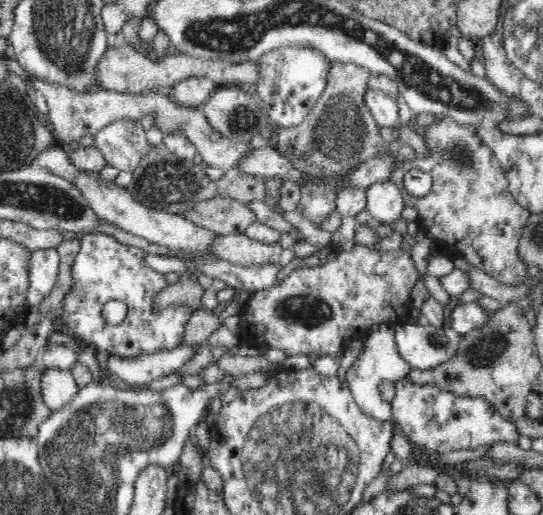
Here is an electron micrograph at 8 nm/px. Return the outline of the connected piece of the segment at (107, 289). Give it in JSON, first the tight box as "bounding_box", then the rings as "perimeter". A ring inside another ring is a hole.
{"bounding_box":[62,231,193,358],"perimeter":[[[91,231],[80,238],[80,252],[76,256],[76,262],[72,266],[72,278],[74,286],[64,302],[62,322],[65,327],[79,337],[84,343],[94,345],[97,349],[106,350],[109,355],[119,358],[137,358],[141,355],[155,354],[156,352],[168,351],[178,348],[180,337],[179,331],[184,330],[188,320],[192,317],[193,310],[188,306],[170,307],[167,310],[154,308],[154,296],[164,290],[168,284],[166,275],[153,271],[144,266],[142,260],[147,255],[142,249],[128,246],[116,237],[110,236],[105,231]],[[112,300],[122,300],[128,308],[128,314],[119,325],[109,325],[102,317],[104,304]]]}

